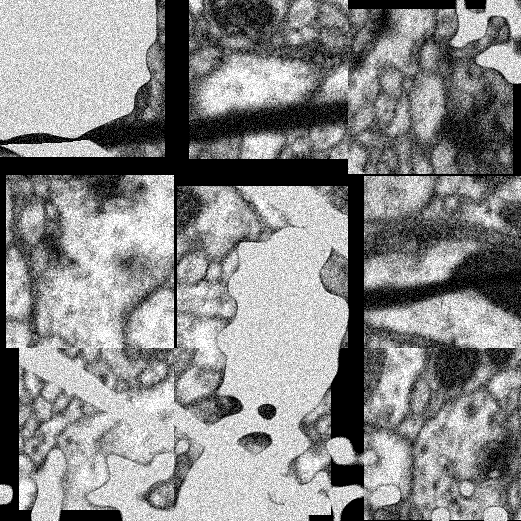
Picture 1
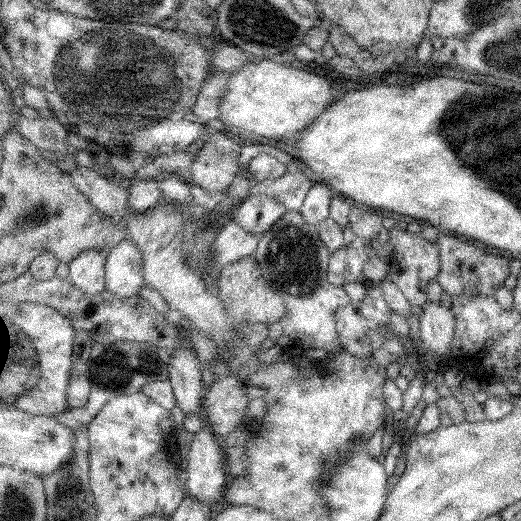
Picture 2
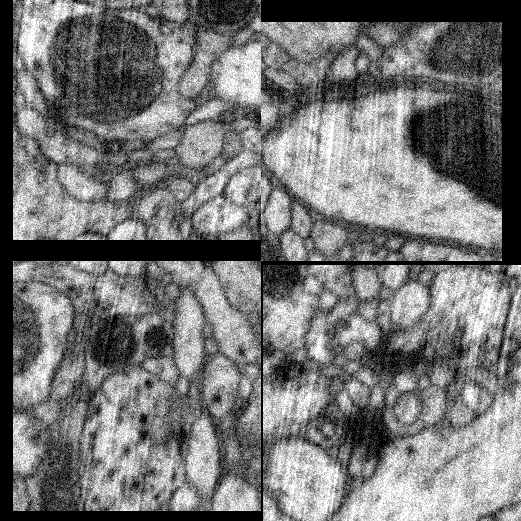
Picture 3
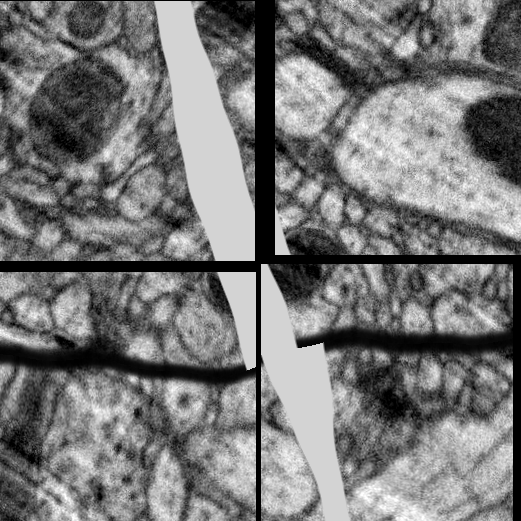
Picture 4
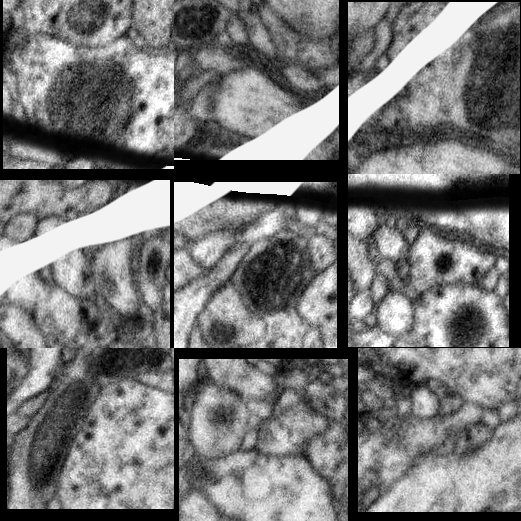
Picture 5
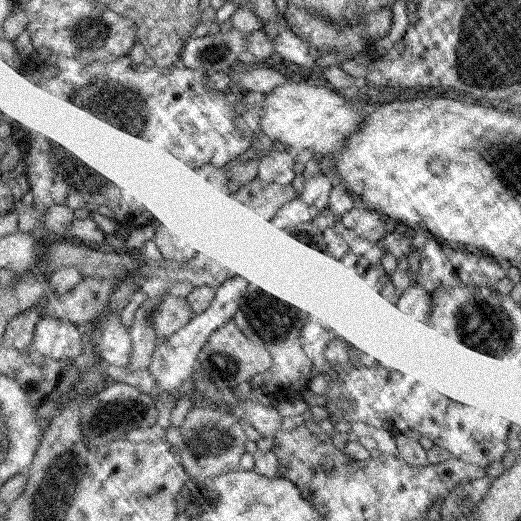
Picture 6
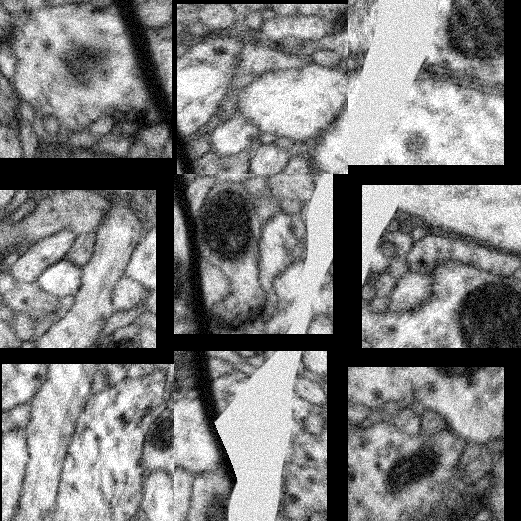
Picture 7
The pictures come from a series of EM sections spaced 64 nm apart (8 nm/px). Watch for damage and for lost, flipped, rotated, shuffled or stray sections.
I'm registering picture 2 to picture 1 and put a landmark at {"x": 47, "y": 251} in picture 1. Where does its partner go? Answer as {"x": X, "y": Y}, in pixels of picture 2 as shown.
{"x": 247, "y": 430}

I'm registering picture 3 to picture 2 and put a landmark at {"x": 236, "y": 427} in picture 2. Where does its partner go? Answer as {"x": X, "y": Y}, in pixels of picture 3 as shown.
{"x": 230, "y": 406}

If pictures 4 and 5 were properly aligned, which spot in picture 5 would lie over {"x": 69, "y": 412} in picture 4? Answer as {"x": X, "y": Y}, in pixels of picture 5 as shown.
{"x": 105, "y": 409}

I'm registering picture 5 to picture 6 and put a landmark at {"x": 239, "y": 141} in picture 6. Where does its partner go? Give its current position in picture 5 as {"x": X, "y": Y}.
{"x": 195, "y": 123}

